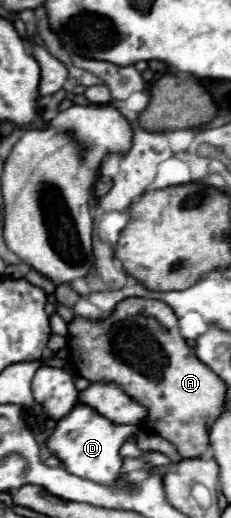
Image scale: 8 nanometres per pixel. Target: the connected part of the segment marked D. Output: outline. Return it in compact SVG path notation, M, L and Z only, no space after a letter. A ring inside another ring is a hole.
M81 404L81 406L75 406L71 414L63 416L57 422L55 430L49 436L47 446L51 448L51 452L55 452L55 456L65 464L65 468L71 474L77 474L81 478L87 478L99 484L113 484L115 482L113 478L117 476L121 466L119 448L135 432L137 432L137 426L117 426L107 418L95 414L95 410L91 410L89 406Z

